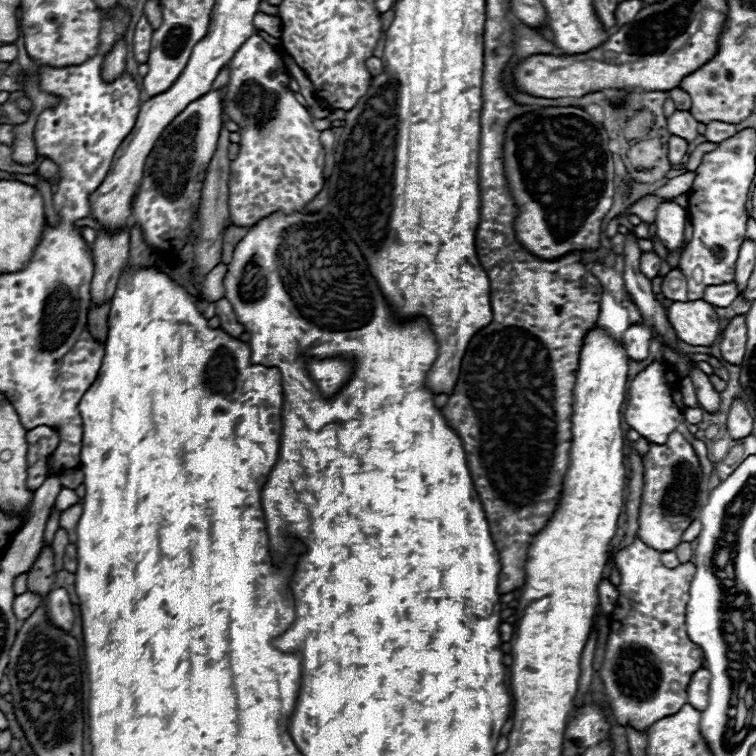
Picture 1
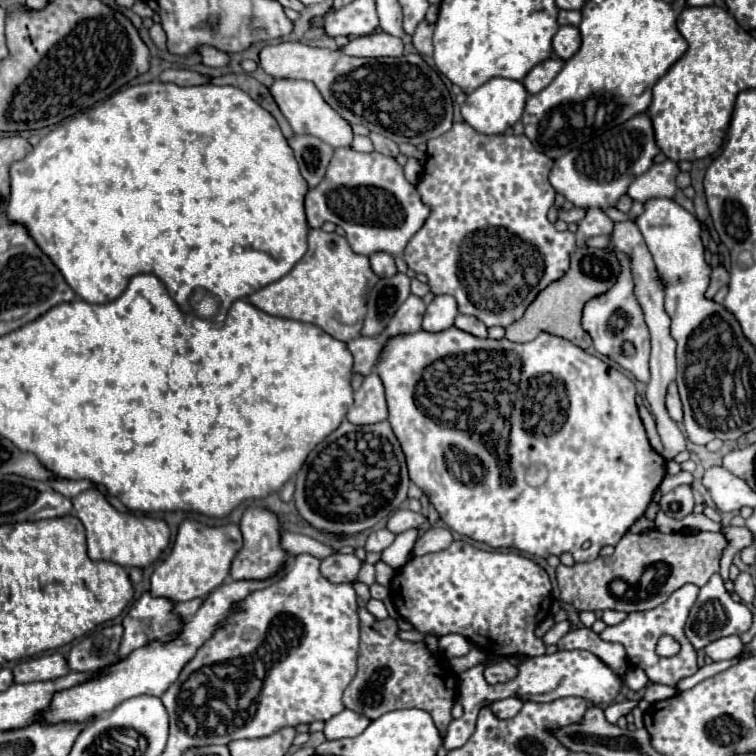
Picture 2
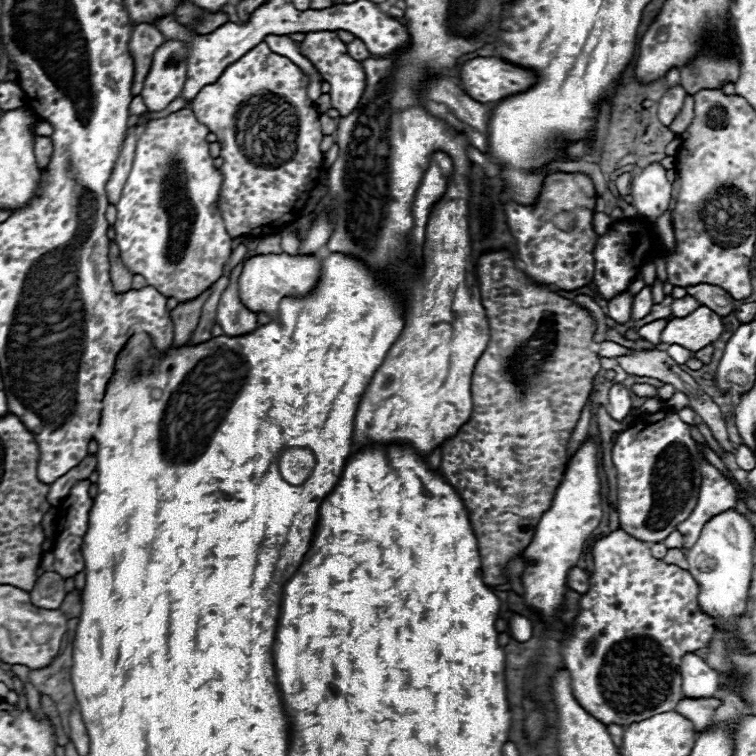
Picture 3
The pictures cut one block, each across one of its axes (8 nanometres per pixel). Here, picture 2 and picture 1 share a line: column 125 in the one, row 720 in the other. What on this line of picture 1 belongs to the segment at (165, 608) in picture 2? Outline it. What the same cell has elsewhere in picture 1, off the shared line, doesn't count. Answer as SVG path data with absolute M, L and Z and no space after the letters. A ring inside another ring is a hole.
M634 540L628 548L614 556L620 570L622 582L618 584L618 606L612 614L610 636L606 644L606 656L600 668L600 678L604 682L606 702L618 724L632 724L638 730L648 728L658 718L676 714L688 702L688 684L692 674L704 666L704 652L694 644L686 632L686 604L688 590L694 580L696 568L692 562L680 564L678 568L666 568L660 562L660 552L646 546L642 540Z

